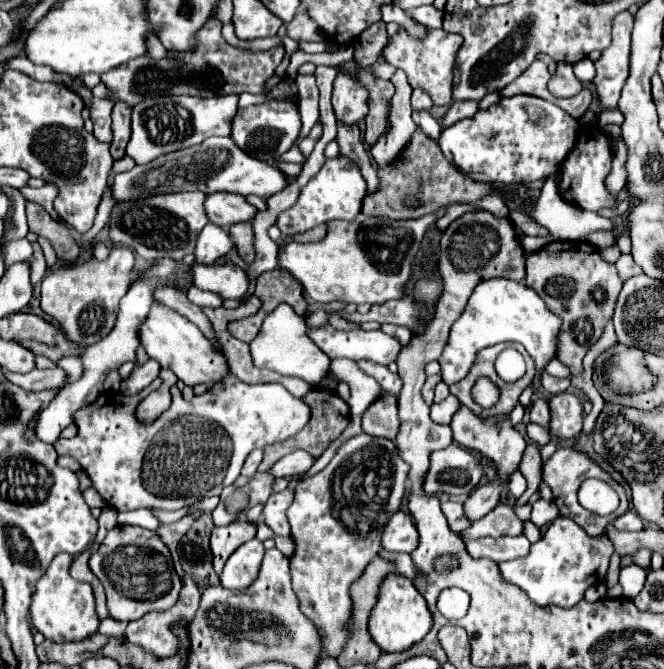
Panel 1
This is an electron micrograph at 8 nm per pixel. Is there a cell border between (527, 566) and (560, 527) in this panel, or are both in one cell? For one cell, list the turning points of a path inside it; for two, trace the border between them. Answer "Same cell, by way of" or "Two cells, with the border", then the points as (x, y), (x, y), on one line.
Same cell, by way of (552, 550)

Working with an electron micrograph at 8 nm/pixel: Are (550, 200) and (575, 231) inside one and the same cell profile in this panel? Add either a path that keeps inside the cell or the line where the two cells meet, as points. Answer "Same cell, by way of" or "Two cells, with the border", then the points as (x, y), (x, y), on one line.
Same cell, by way of (558, 217)

